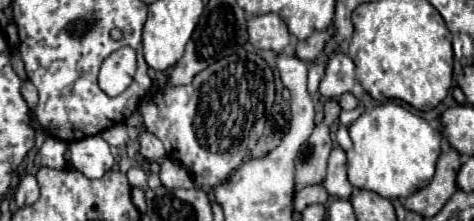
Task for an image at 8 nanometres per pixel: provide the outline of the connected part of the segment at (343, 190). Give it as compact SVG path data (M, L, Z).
M334 147L328 159L328 169L326 169L326 179L324 187L330 193L330 197L338 199L350 199L352 185L346 179L346 153L342 147Z

